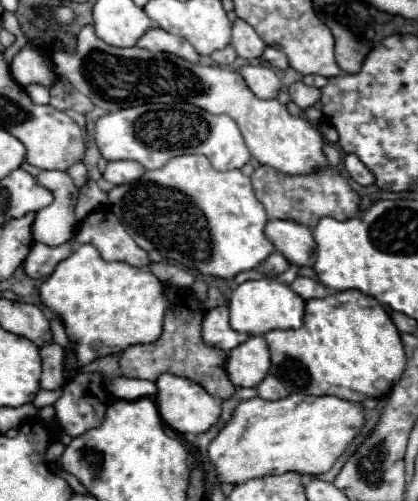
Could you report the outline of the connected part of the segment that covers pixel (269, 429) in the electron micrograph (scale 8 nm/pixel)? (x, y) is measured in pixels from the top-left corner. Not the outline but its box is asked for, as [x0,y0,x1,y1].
[208,394,362,484]

